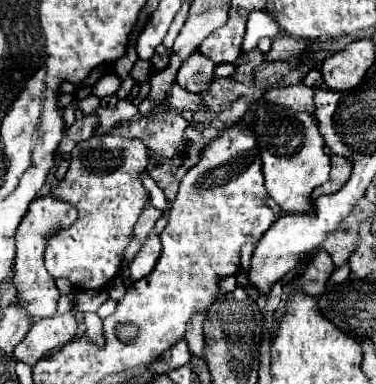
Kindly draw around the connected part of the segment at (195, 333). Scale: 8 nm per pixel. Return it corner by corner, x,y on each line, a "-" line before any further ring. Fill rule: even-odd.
190,324
190,326
188,326
188,330
186,330
186,342
188,342
190,350
192,350
196,356
202,356
202,354
204,354
204,338
202,338
202,328
200,328
200,326
192,328
192,326
194,326
194,324

